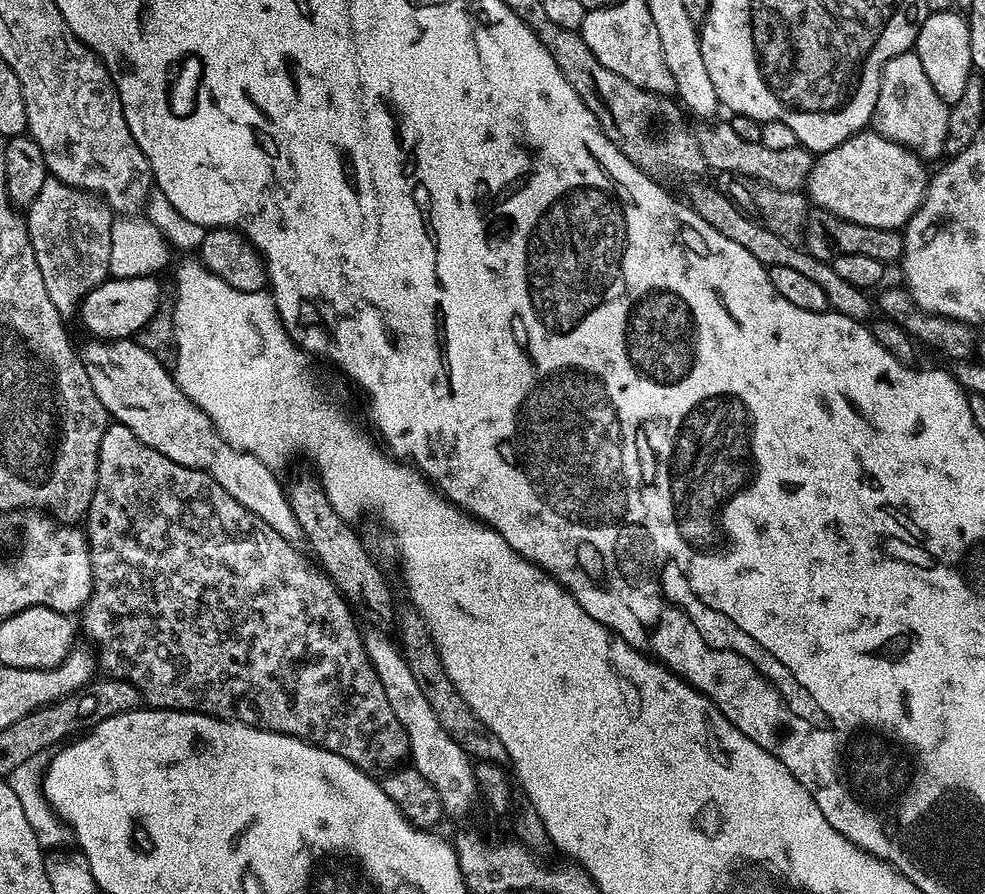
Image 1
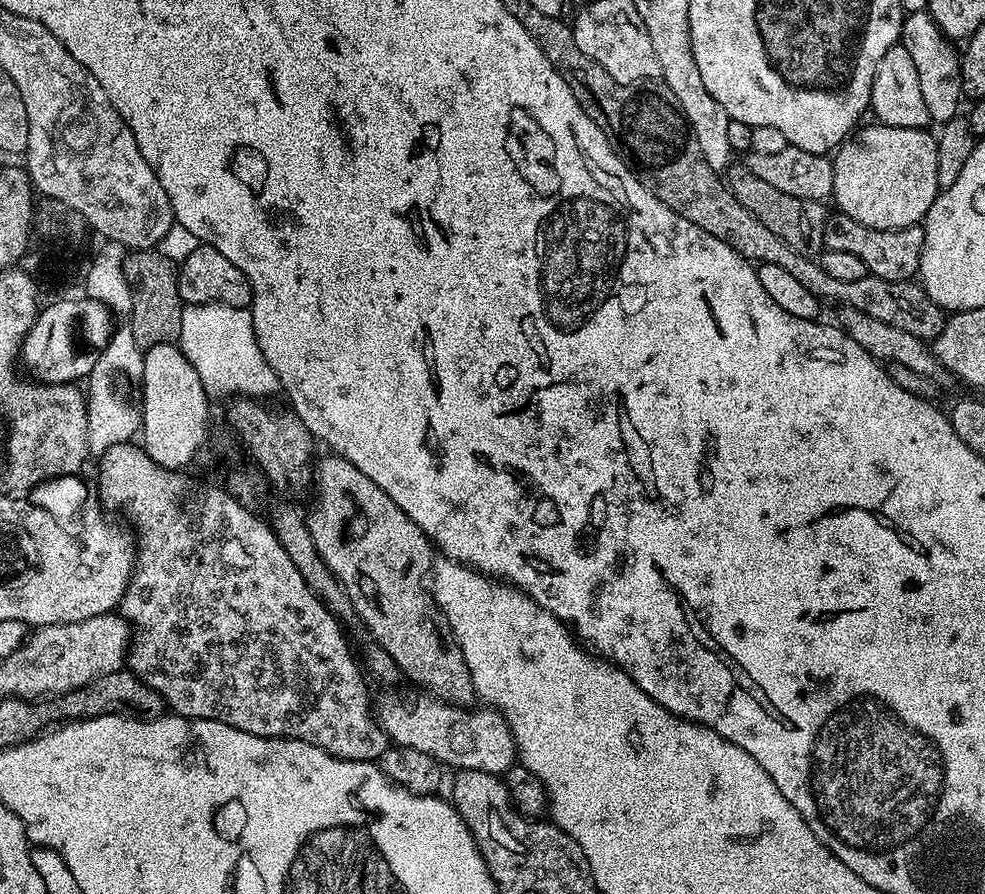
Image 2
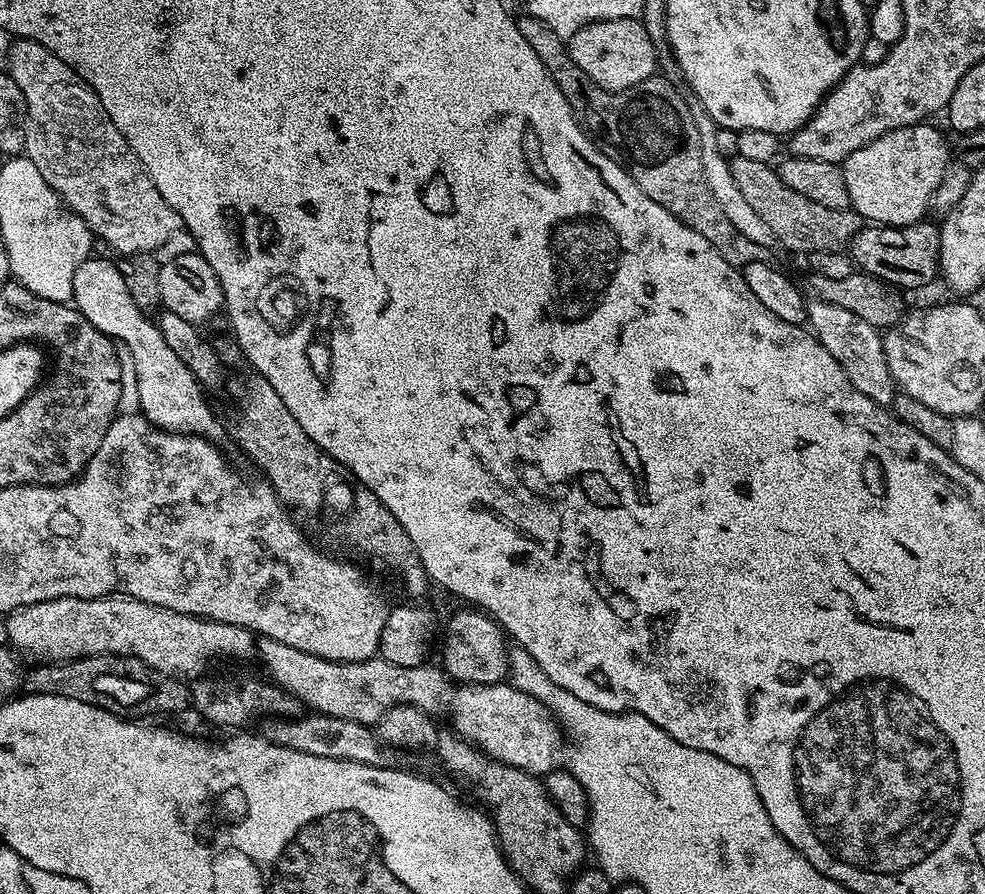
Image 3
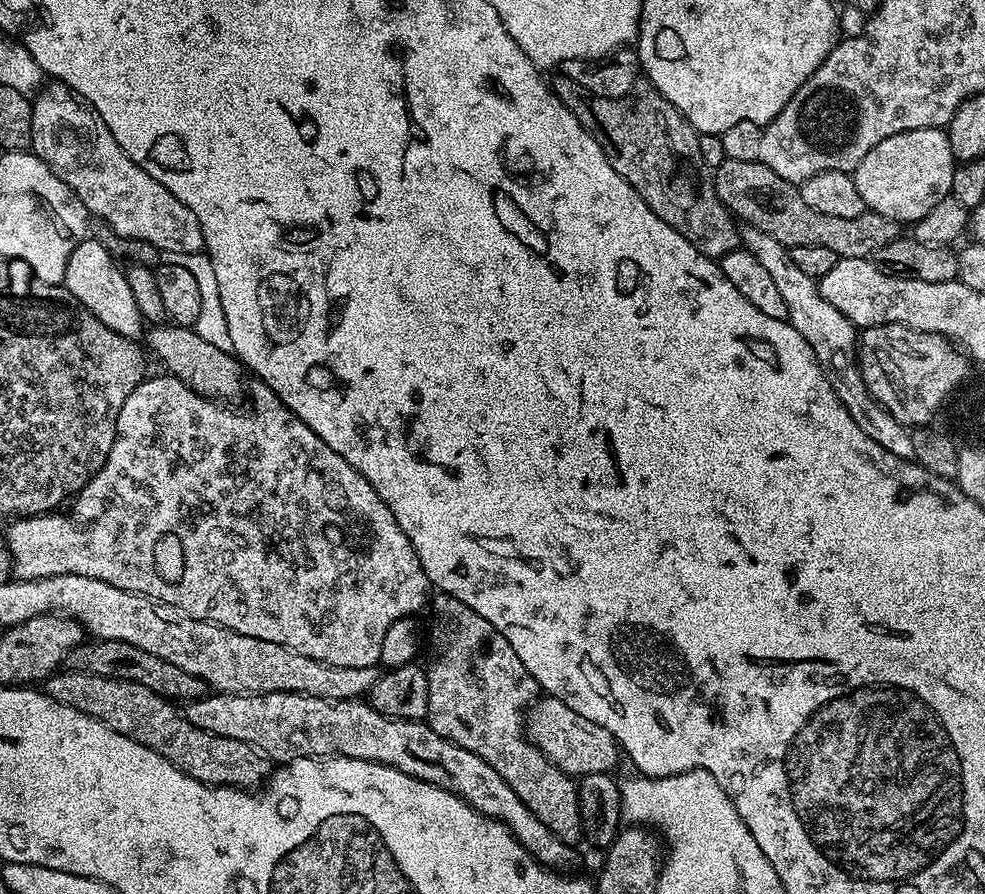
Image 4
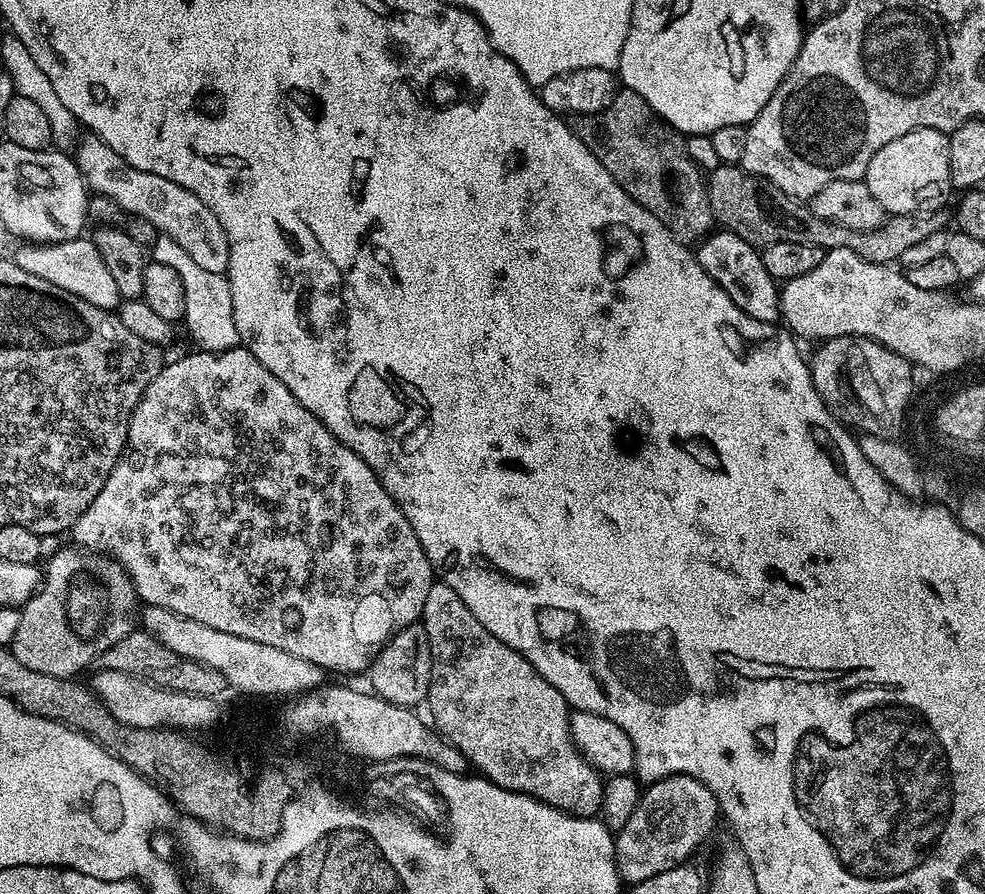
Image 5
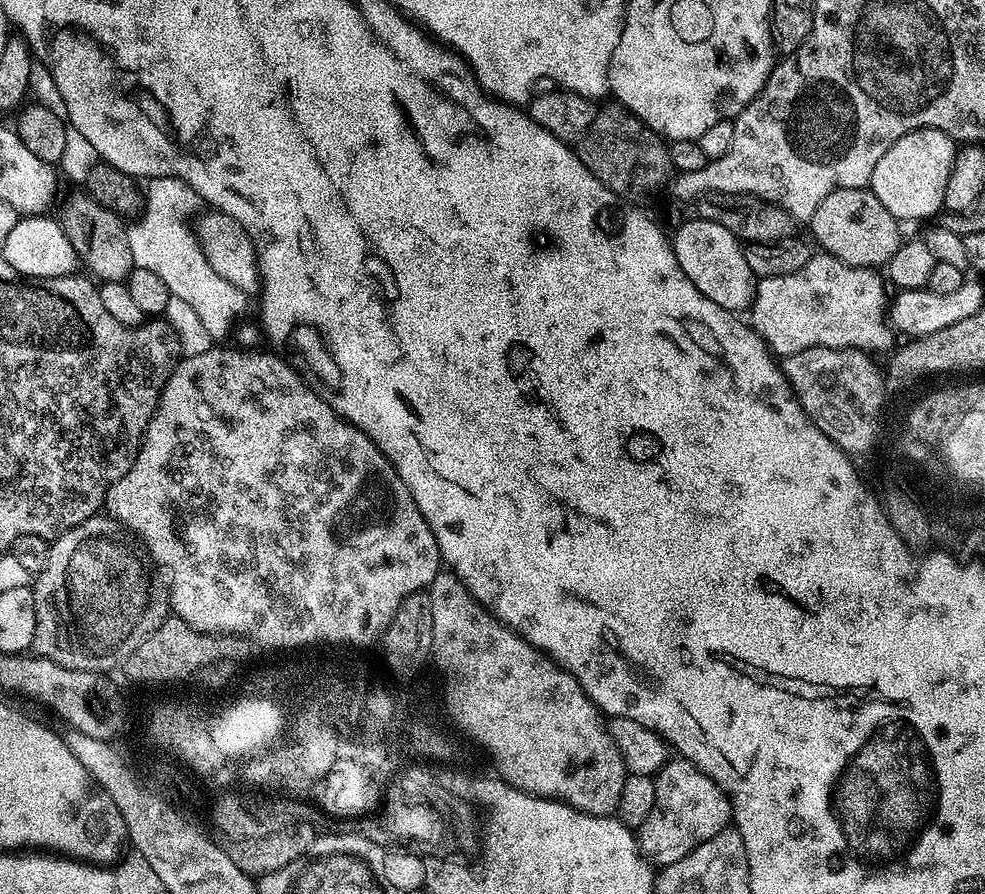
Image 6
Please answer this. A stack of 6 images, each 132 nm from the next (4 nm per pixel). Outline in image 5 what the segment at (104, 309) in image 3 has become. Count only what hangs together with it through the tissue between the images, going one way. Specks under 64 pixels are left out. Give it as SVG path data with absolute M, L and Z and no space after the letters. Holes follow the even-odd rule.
M77 238L63 240L57 244L38 244L24 242L14 255L14 263L26 274L38 274L38 278L46 278L46 282L54 282L54 286L62 286L70 294L90 302L90 306L119 309L122 297L106 262L102 262L102 254L92 245L91 239Z

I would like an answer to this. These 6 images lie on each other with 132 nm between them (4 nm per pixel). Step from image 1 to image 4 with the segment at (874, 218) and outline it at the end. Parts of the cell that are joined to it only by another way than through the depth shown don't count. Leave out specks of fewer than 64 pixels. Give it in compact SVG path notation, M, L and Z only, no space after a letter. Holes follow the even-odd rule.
M923 128L894 134L886 138L886 142L878 142L878 146L874 146L874 150L870 150L870 154L866 154L866 158L862 158L862 162L856 167L854 175L858 194L862 194L862 202L869 212L877 212L897 222L915 222L950 195L957 163L945 129Z

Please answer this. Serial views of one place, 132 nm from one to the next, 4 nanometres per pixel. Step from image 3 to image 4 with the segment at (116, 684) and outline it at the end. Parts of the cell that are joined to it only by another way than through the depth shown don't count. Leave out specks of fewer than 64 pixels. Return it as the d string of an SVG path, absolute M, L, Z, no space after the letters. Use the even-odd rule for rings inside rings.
M89 639L68 652L66 664L73 672L109 676L115 680L133 680L136 684L154 689L157 694L173 702L201 700L210 692L208 684L202 682L202 678L194 678L194 674L186 674L186 670L174 666L174 662L162 662L154 658L154 654L146 654L146 650L138 650L138 646L130 646L130 642Z

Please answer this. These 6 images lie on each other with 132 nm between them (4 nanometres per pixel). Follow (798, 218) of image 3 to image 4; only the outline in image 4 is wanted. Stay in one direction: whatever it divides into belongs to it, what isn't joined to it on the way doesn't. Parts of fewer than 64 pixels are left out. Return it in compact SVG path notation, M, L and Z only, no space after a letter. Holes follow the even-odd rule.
M724 160L714 170L716 197L737 221L754 226L782 242L791 250L798 246L827 246L837 258L872 258L886 242L894 242L901 235L901 225L877 212L865 210L858 218L834 218L818 210L810 210L802 202L799 187L786 178L774 174L770 166L759 160L738 162Z

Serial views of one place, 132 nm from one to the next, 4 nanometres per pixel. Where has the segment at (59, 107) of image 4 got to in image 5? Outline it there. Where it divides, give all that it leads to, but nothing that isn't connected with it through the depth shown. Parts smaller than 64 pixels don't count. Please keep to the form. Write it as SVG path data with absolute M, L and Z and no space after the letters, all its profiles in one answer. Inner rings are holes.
M85 135L85 140L75 145L74 159L84 175L84 183L95 195L114 198L122 210L130 210L132 214L138 214L140 218L146 218L156 227L157 233L182 246L202 270L210 274L225 274L230 262L230 242L226 230L222 228L222 222L190 190L178 186L178 182L170 182L170 178L158 178L158 174L140 172L134 166L130 166L106 142L99 136Z

